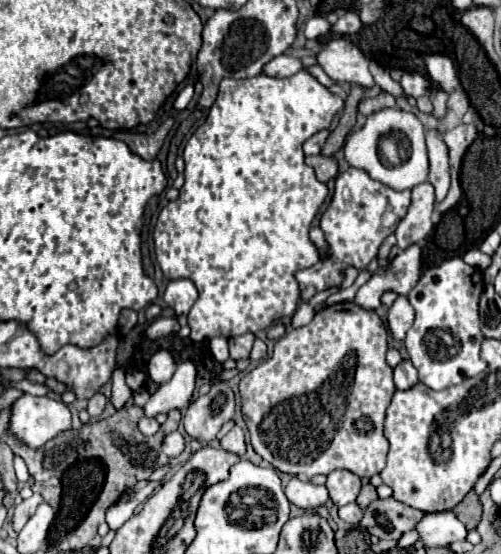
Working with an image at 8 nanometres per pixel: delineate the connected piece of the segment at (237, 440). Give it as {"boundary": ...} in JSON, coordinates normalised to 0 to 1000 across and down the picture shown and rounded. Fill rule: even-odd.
{"boundary":[[[465,769],[453,787],[441,794],[441,809],[449,816],[461,816],[461,819],[473,819],[473,823],[485,823],[489,819],[489,794],[485,794],[485,776],[477,769]]]}

